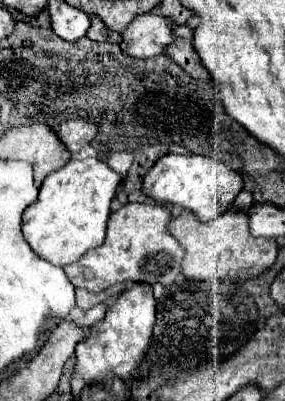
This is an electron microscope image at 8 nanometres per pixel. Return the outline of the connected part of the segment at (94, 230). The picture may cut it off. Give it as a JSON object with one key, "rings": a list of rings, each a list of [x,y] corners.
{"rings":[[[99,158],[69,160],[63,168],[49,174],[39,188],[39,198],[23,212],[23,236],[33,252],[55,266],[77,262],[87,250],[103,244],[107,218],[111,214],[111,200],[121,174],[113,172],[107,162]]]}

